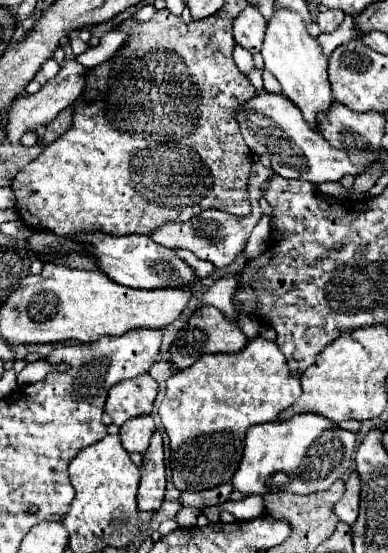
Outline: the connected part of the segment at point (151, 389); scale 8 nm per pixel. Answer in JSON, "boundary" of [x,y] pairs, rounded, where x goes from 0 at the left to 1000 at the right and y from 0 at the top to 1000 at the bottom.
{"boundary":[[[366,676],[340,687],[320,687],[284,702],[273,720],[273,749],[284,749],[299,770],[351,752],[376,752],[392,745],[397,720],[407,712],[407,694],[387,676]]]}

